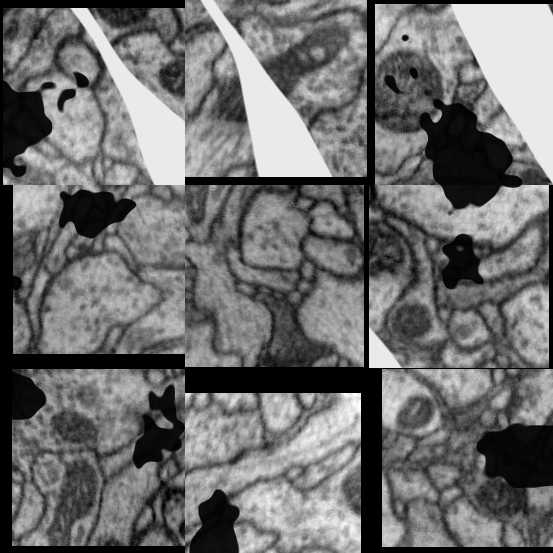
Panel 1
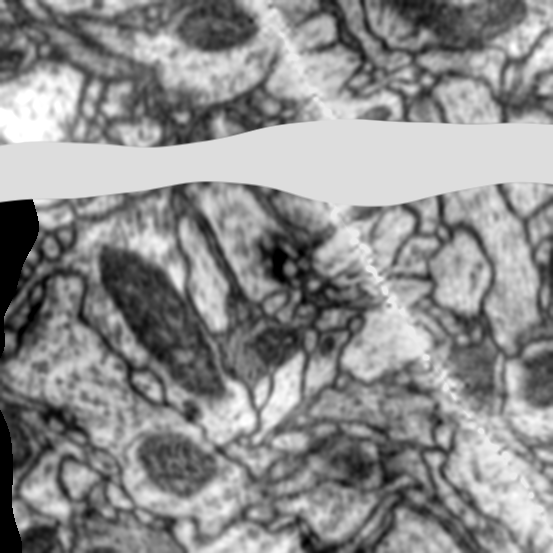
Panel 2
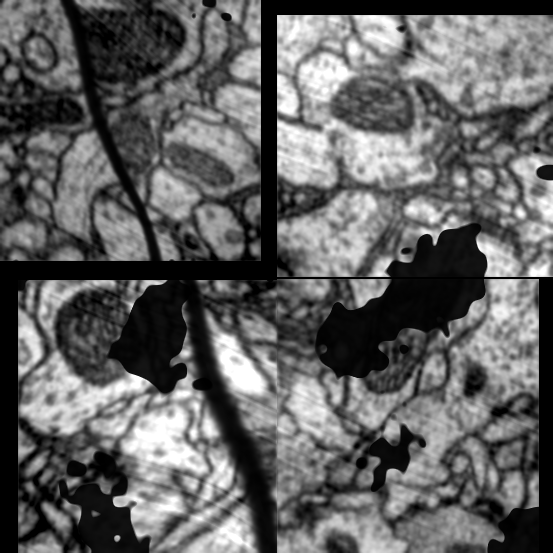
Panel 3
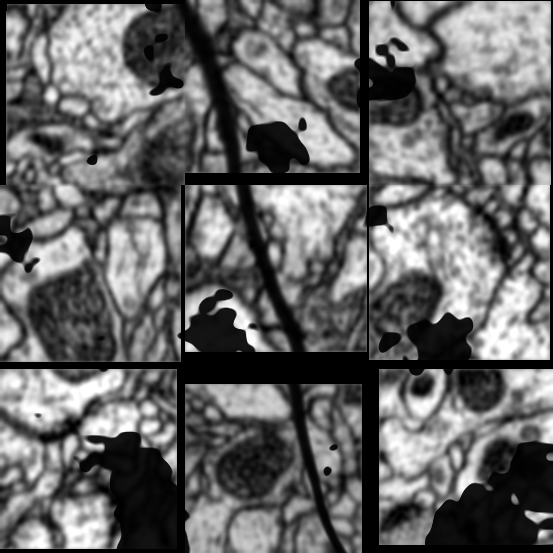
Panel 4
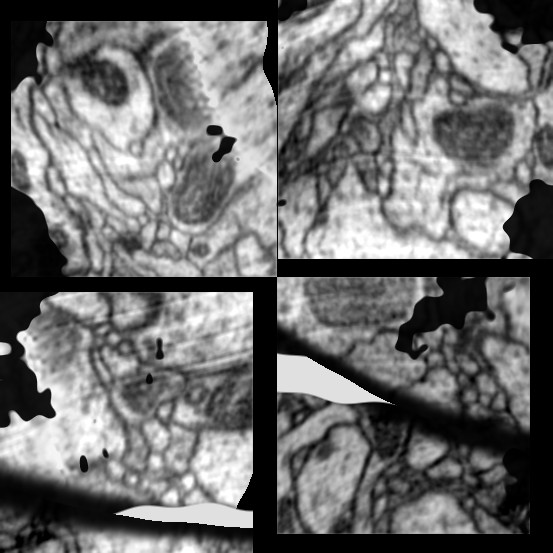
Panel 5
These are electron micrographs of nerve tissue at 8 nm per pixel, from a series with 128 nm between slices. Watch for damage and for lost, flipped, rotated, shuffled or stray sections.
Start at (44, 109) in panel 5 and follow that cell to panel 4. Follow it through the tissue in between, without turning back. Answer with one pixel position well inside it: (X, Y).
(322, 408)

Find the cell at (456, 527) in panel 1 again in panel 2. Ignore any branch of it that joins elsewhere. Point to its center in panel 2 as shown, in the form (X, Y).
(286, 394)

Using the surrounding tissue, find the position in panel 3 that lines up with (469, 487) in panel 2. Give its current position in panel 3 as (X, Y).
(176, 482)

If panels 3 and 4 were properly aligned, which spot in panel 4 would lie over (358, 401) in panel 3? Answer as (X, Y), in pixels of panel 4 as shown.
(338, 416)

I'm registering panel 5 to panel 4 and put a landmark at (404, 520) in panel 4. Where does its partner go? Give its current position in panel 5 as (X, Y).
(127, 236)

